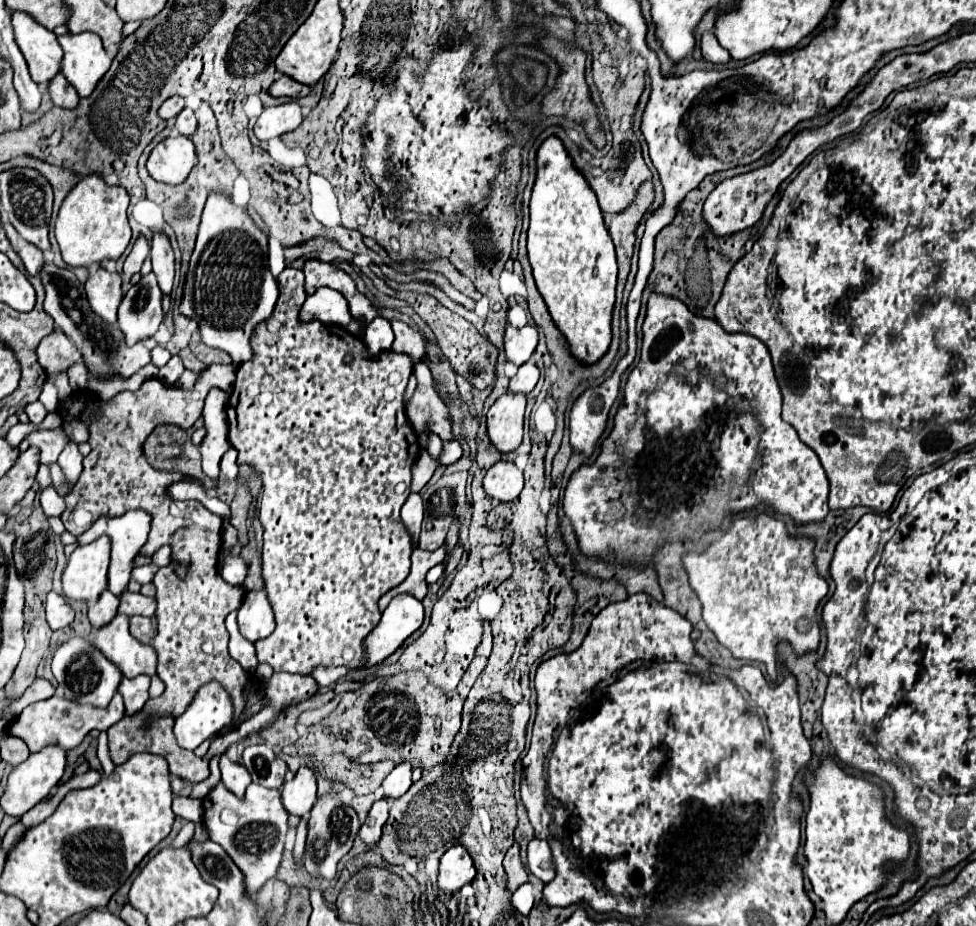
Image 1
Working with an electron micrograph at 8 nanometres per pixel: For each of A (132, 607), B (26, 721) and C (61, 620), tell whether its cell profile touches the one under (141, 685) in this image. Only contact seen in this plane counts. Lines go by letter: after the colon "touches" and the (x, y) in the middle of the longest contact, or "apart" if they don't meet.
A: apart
B: touches (123, 702)
C: apart

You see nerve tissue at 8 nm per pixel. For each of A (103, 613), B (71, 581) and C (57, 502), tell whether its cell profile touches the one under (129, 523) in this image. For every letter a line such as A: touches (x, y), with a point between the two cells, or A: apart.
A: touches (113, 594)
B: touches (109, 554)
C: apart

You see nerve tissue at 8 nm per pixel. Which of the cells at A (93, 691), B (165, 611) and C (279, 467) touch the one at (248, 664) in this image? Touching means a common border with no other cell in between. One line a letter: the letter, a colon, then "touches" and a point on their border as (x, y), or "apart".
A: apart
B: touches (228, 643)
C: touches (256, 653)

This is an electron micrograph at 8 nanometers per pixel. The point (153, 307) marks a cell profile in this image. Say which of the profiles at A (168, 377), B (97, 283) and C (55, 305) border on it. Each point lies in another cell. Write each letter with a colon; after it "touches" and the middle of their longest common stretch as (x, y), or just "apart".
A: apart
B: touches (118, 307)
C: touches (125, 338)

